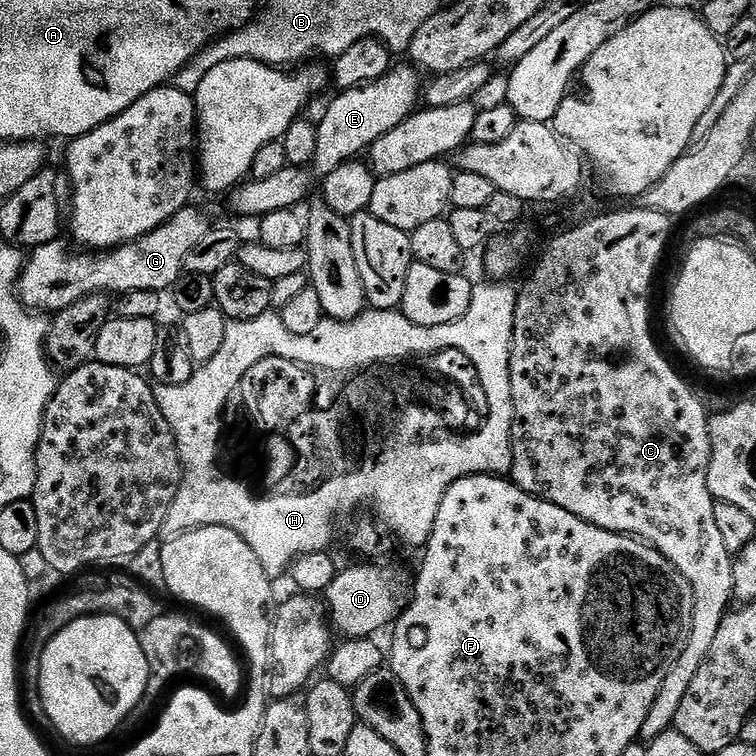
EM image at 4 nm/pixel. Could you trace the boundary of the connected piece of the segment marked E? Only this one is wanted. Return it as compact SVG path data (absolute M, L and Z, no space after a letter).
M393 67L388 74L360 89L341 91L334 96L336 98L317 123L315 156L310 169L318 178L334 174L338 166L363 155L382 134L400 125L419 107L422 96L420 74L415 67L407 67Z

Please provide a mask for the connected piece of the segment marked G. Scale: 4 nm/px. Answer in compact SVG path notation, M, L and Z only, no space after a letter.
M189 206L158 226L158 230L123 244L121 248L104 250L99 254L76 250L80 252L68 256L63 239L44 244L41 248L31 249L24 270L20 273L20 301L25 308L37 313L55 314L74 306L74 302L82 298L97 294L127 294L132 291L167 293L185 275L190 250L194 250L194 246L206 238L209 230L207 218L195 206Z

